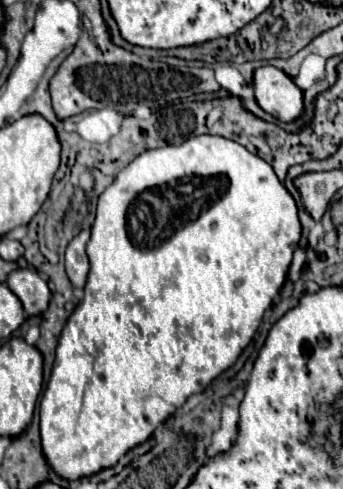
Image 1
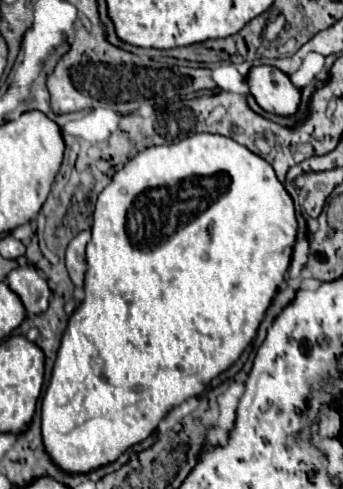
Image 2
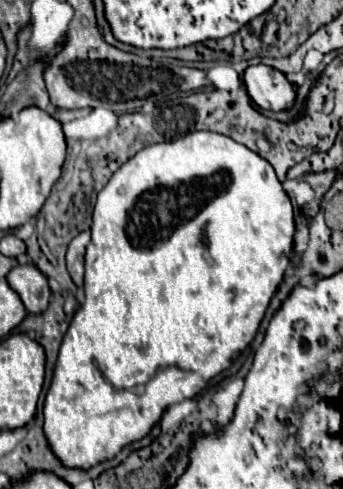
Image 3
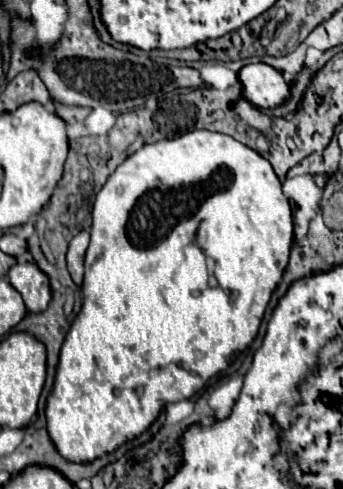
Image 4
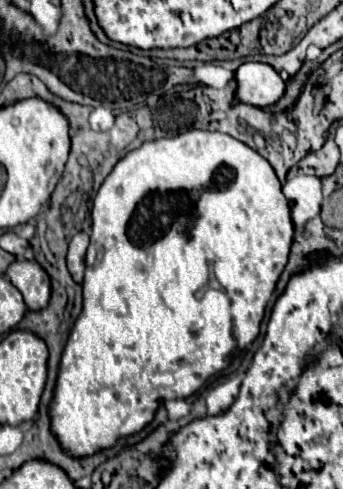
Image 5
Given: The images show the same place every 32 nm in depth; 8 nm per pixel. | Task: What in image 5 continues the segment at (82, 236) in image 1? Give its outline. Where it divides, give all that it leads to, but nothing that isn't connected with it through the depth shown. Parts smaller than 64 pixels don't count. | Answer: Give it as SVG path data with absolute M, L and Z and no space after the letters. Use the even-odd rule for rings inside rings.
M78 232L72 240L70 240L70 248L68 248L68 270L74 278L76 284L82 284L84 278L84 256L88 250L88 234L86 232Z

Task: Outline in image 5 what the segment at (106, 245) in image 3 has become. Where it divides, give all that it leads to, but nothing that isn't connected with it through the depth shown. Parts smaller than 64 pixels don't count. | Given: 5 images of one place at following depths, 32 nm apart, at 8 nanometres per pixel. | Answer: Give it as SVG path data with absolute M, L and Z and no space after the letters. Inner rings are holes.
M188 130L180 136L144 142L140 148L128 152L100 186L92 206L92 234L86 252L86 276L82 282L84 306L72 326L72 332L68 334L54 396L48 408L50 430L56 436L62 452L72 458L88 458L112 448L122 436L132 436L144 430L152 422L162 400L184 400L198 392L212 374L224 370L230 364L234 352L244 350L258 336L266 304L288 262L292 238L294 226L290 218L290 206L282 194L278 176L266 158L240 140L222 132Z

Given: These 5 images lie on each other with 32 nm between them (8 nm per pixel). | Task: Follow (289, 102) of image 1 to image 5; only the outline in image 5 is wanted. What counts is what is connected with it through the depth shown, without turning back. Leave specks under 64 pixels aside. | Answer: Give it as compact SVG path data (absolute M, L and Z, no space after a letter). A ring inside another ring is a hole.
M246 62L236 70L236 82L238 100L244 100L246 104L266 108L276 104L284 92L286 82L280 78L280 74L262 62Z

